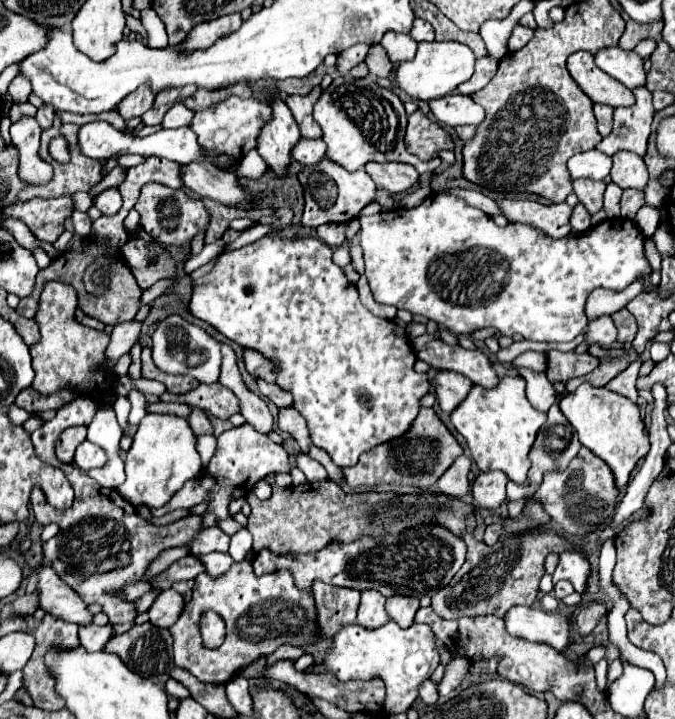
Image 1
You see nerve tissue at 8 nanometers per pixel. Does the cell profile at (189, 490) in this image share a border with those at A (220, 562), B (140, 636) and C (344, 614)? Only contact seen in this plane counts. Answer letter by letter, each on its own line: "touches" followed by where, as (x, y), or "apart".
A: apart
B: apart
C: apart

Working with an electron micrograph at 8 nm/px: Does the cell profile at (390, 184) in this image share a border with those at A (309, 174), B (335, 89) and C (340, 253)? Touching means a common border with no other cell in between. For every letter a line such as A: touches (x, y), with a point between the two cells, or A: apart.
A: touches (370, 177)
B: touches (396, 161)
C: apart

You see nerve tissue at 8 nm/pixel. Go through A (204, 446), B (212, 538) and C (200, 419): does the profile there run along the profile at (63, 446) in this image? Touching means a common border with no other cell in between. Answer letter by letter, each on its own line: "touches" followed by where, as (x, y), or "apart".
A: apart
B: touches (64, 462)
C: apart

